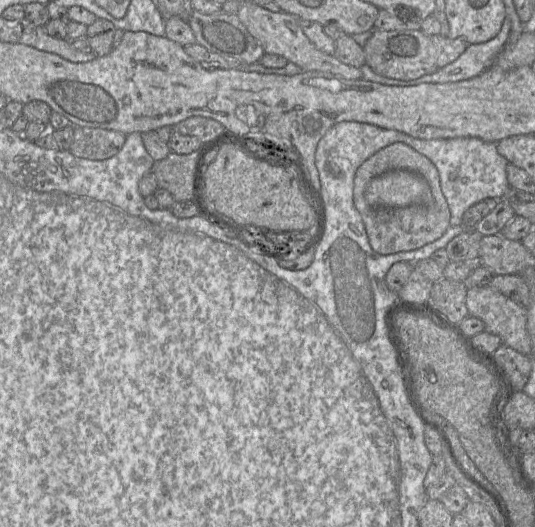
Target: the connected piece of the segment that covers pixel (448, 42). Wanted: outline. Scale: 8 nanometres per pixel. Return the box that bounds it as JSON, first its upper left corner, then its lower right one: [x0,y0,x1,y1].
[363,30,469,81]

